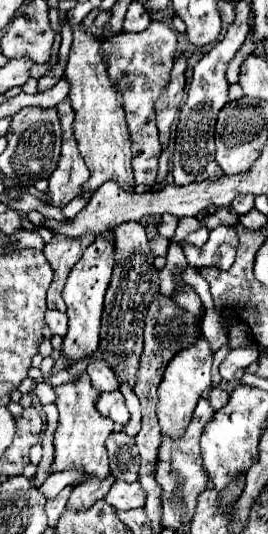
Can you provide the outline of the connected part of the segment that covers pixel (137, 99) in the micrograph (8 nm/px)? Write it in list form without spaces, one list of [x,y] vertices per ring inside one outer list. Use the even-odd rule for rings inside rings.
[[[149,24],[145,32],[139,32],[139,34],[123,32],[119,36],[107,38],[101,44],[101,52],[107,62],[107,74],[111,82],[117,86],[117,92],[121,94],[121,106],[127,114],[135,184],[152,184],[157,176],[161,144],[157,138],[153,104],[159,98],[163,86],[169,82],[169,72],[175,62],[175,50],[177,50],[177,34],[167,24]]]

